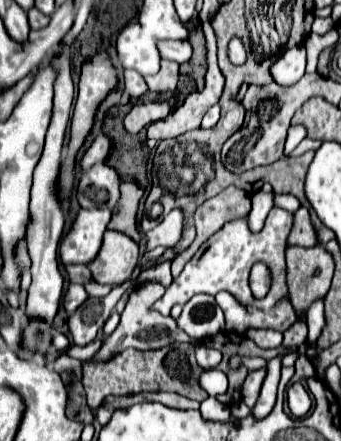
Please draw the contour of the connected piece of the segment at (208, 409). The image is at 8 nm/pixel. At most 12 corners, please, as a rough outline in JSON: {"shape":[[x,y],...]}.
{"shape":[[216,397],[200,403],[206,421],[226,423],[232,416],[229,406]]}

